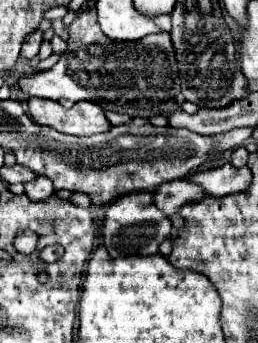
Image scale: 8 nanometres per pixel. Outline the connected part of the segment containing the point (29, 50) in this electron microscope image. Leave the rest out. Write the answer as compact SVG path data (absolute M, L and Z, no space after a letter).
M36 30L30 36L26 36L22 44L22 58L34 58L40 50L40 44L42 44L42 30Z

